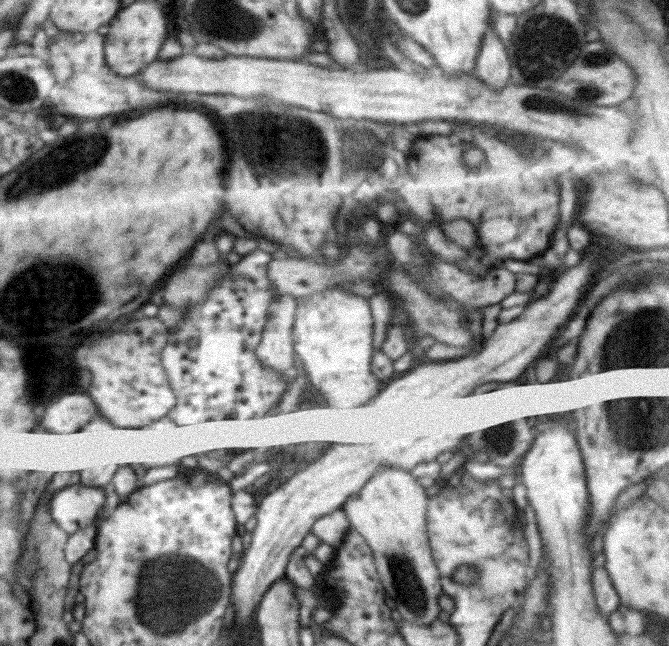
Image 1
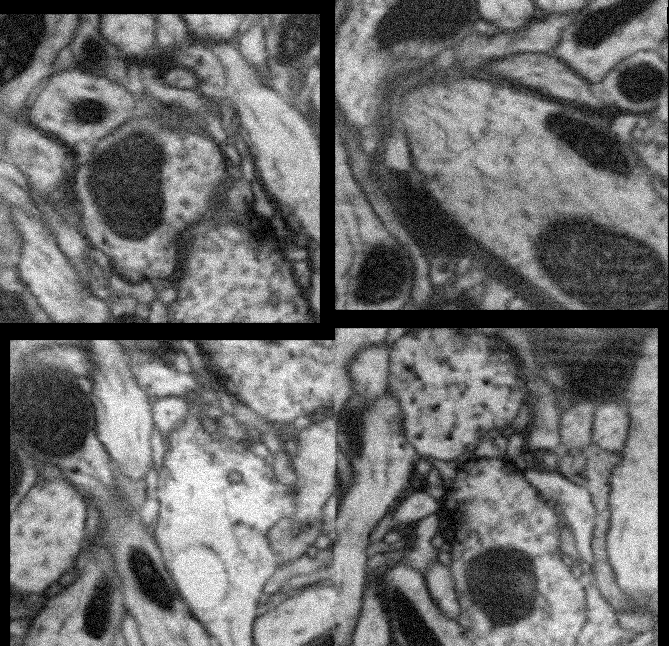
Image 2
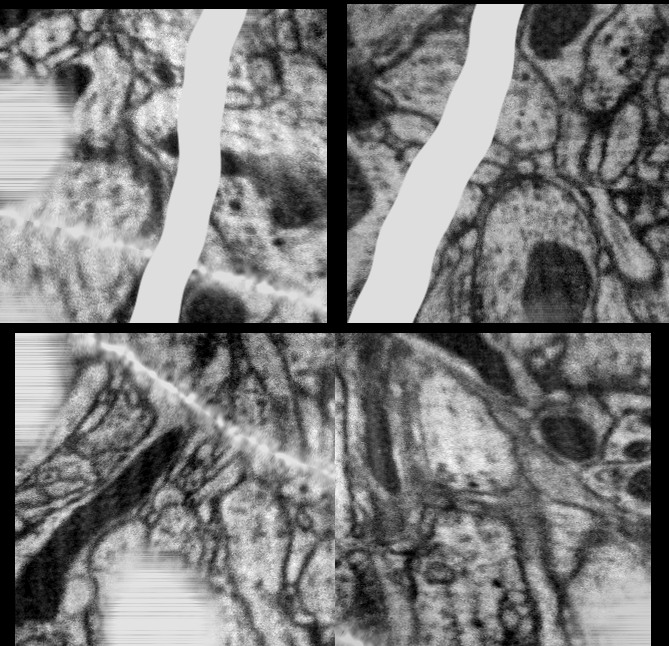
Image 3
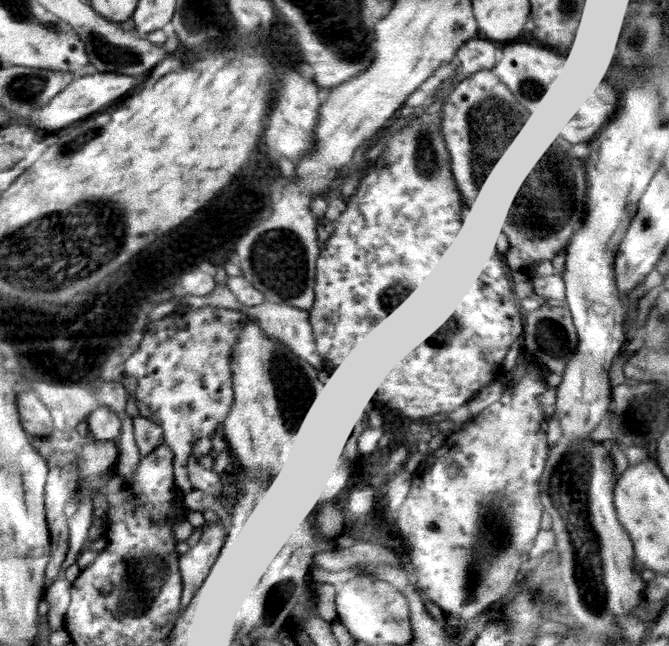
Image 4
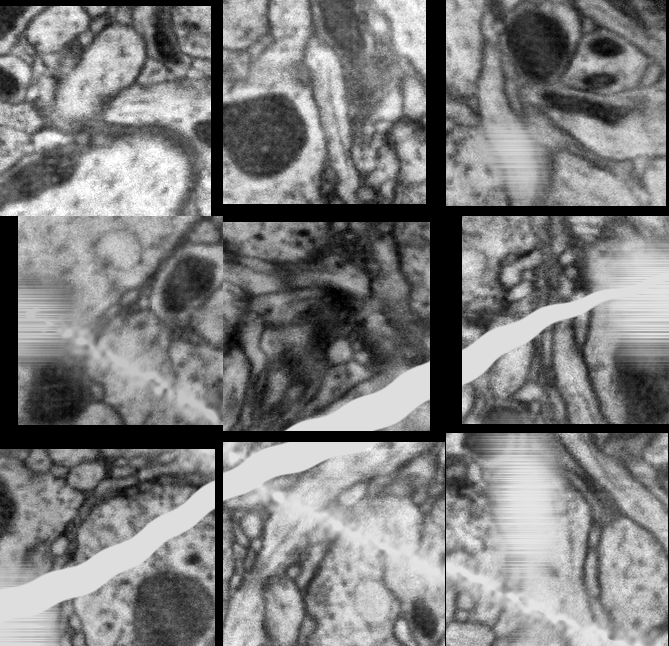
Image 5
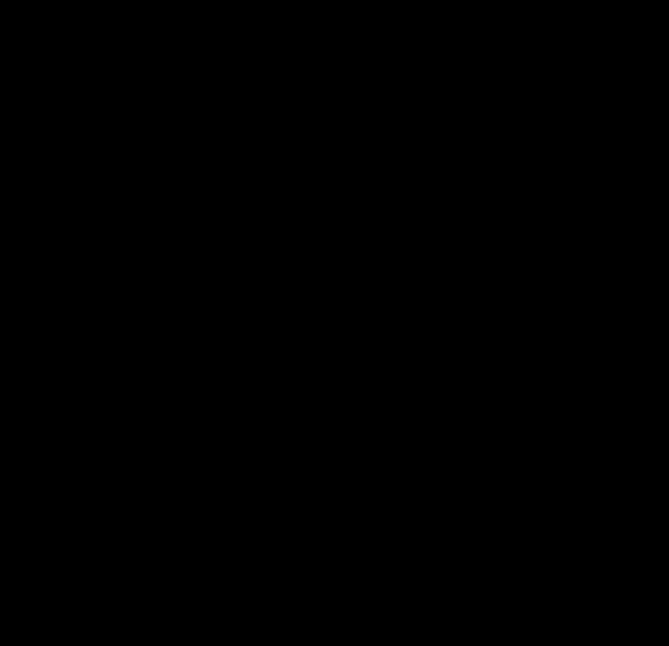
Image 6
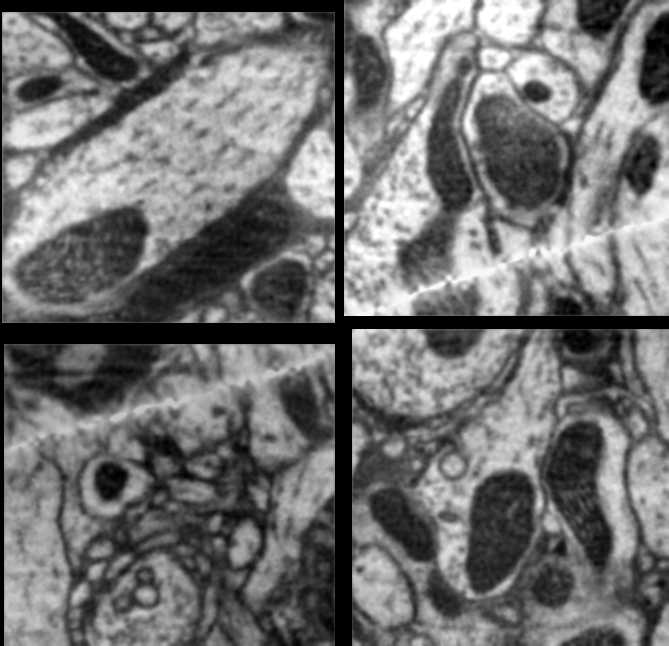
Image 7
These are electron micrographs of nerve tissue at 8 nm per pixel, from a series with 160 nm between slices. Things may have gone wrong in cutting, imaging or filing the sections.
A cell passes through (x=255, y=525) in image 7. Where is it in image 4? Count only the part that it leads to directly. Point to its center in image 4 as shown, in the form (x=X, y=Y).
(x=196, y=564)

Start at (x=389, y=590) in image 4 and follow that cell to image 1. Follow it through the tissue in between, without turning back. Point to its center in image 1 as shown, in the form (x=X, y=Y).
(x=431, y=642)

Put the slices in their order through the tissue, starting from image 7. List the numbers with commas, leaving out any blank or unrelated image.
7, 4, 2, 1, 5, 3

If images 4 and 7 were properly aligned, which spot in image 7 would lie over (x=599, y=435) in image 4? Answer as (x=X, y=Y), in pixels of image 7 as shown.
(x=605, y=425)

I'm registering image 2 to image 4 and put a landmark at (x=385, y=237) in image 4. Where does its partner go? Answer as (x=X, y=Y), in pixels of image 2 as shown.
(x=248, y=270)

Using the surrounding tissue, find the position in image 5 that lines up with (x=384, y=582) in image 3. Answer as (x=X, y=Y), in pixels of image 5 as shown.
(x=373, y=252)

